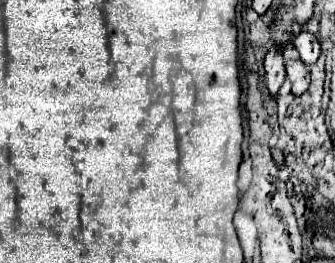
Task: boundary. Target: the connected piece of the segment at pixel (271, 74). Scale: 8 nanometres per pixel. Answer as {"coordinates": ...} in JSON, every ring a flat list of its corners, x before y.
{"coordinates":[[274,44,270,48,270,52,268,52,268,56,264,58,264,72,266,72,264,78,266,78,268,90,276,98,278,96,278,88,280,88,280,84,286,78,286,72,284,72,284,52,282,50,274,50]]}

